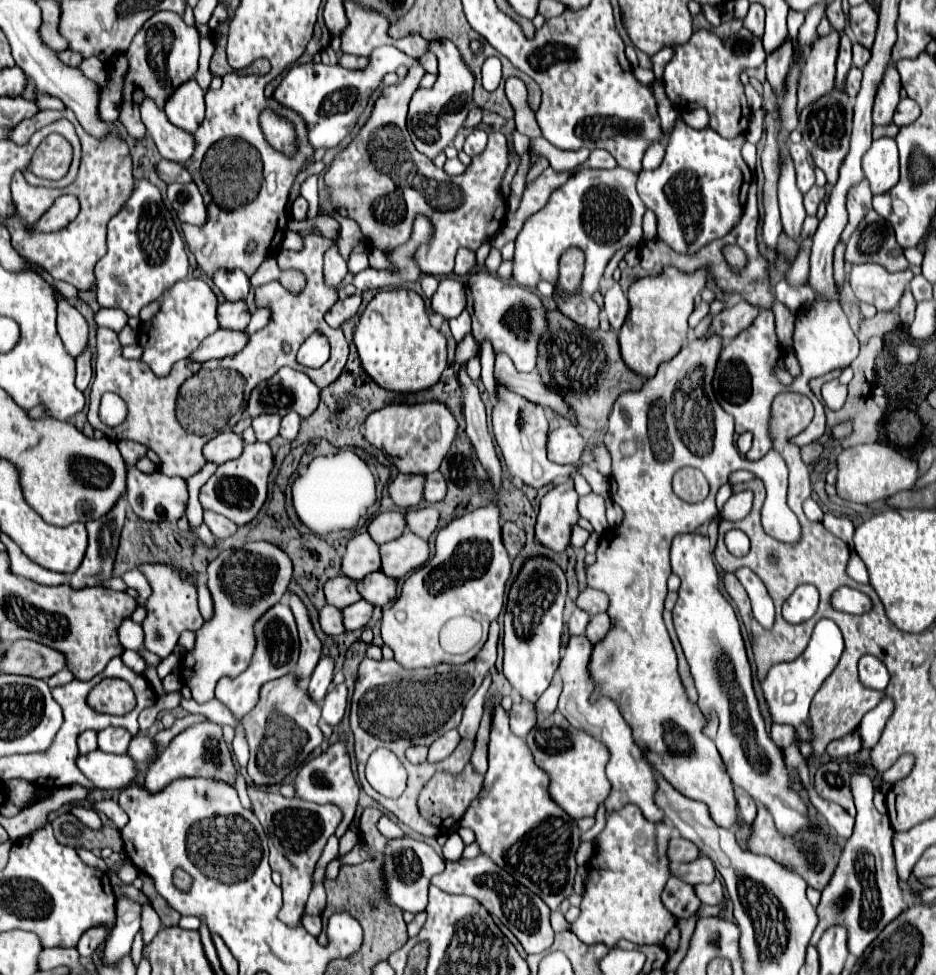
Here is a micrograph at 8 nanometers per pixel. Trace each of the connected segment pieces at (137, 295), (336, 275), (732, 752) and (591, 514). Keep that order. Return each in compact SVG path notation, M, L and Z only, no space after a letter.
M136 181L134 193L118 215L108 223L108 253L96 263L96 295L102 307L120 307L128 317L138 317L140 309L162 297L176 281L188 275L188 255L184 241L164 207L158 187L150 181Z
M332 245L324 257L324 277L330 287L336 287L346 275L346 261L342 259L338 245Z
M696 533L676 535L670 549L670 567L672 573L676 573L682 581L682 585L678 589L678 601L676 601L674 611L672 611L676 635L678 635L678 641L682 645L684 657L690 665L694 687L698 691L700 711L704 715L708 715L712 711L718 715L720 725L718 725L718 735L716 735L716 747L722 755L722 761L728 769L728 775L736 787L744 789L746 793L752 795L754 801L760 801L770 809L774 823L776 823L776 829L782 835L792 837L810 825L806 803L800 799L800 795L796 791L792 791L788 787L792 777L784 765L782 749L774 745L774 741L770 739L770 735L764 727L764 719L762 719L762 713L760 713L760 707L758 707L758 701L756 701L756 695L752 689L752 669L750 669L746 649L744 649L744 641L740 635L740 623L736 619L732 605L728 603L728 599L722 593L720 575L718 575L714 557L710 553L708 537Z
M590 493L590 495L580 497L580 501L578 501L578 513L592 523L594 531L604 533L608 529L608 521L606 521L606 515L604 515L606 507L604 507L604 499L600 495Z

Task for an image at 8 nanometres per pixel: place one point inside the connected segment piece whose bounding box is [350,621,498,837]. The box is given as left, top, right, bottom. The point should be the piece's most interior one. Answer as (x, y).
(387, 711)

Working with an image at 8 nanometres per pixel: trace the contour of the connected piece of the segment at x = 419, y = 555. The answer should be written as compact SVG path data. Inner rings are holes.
M406 531L398 539L380 545L380 571L392 579L400 579L428 561L428 541Z

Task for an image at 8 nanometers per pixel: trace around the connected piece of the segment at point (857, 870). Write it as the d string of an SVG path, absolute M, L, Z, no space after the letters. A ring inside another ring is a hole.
M852 773L850 789L856 803L856 825L850 839L846 839L842 847L842 855L838 867L822 891L820 905L816 907L820 923L810 939L812 945L818 945L822 933L832 925L842 925L848 931L848 949L852 955L860 957L864 949L880 935L880 931L894 921L902 911L908 909L908 901L904 891L898 885L898 873L894 865L894 851L892 851L892 825L884 821L884 817L876 811L872 797L874 797L874 783L866 773Z

